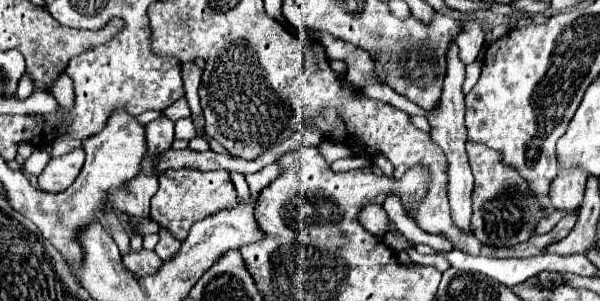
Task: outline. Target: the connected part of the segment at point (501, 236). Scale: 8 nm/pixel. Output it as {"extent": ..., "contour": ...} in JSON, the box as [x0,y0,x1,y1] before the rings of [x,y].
{"extent":[467,142,543,246],"contour":[[[467,142],[469,166],[475,176],[473,188],[473,216],[471,230],[473,234],[489,246],[515,246],[529,240],[535,234],[537,222],[543,218],[539,198],[531,194],[527,182],[521,178],[519,170],[503,162],[501,152],[481,146],[479,142]]]}

